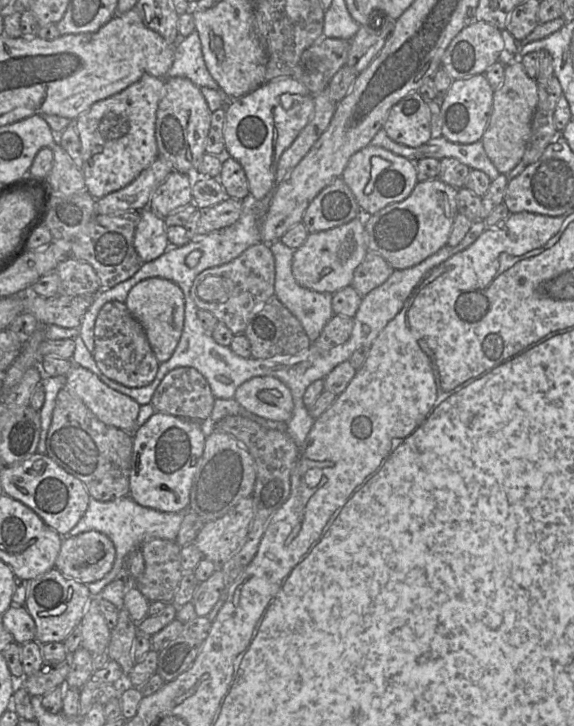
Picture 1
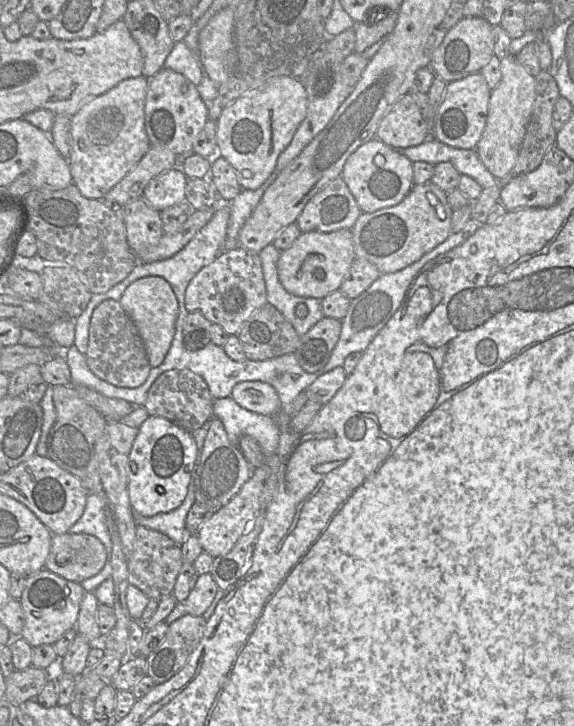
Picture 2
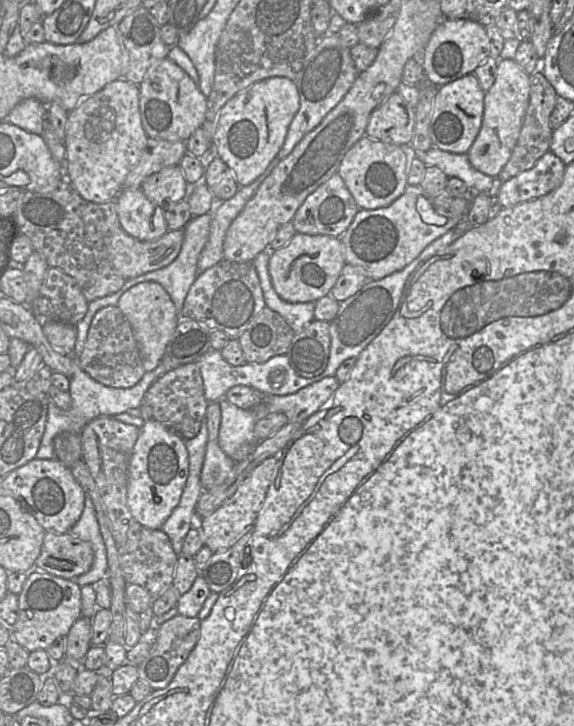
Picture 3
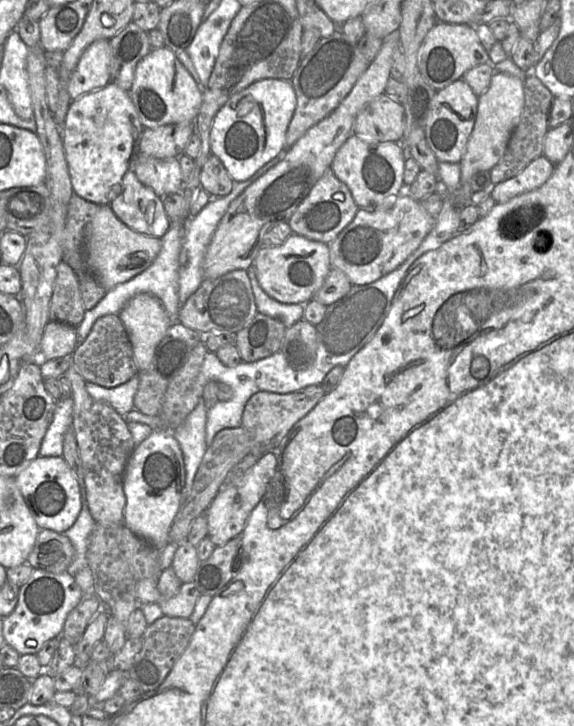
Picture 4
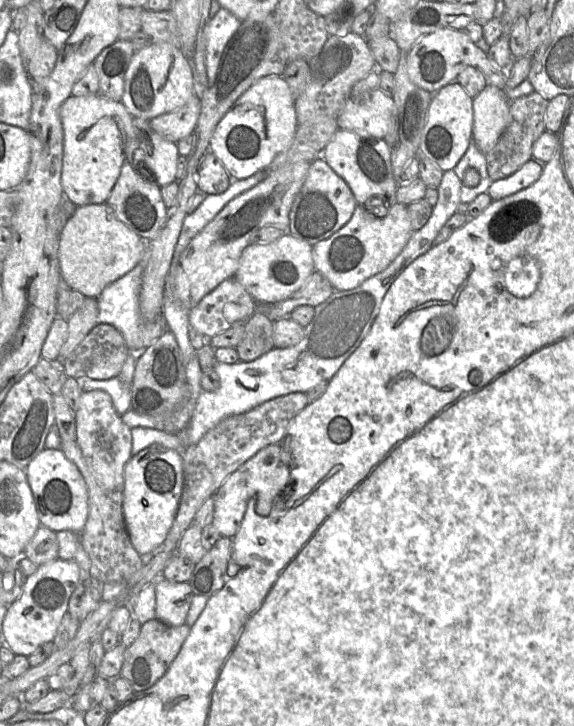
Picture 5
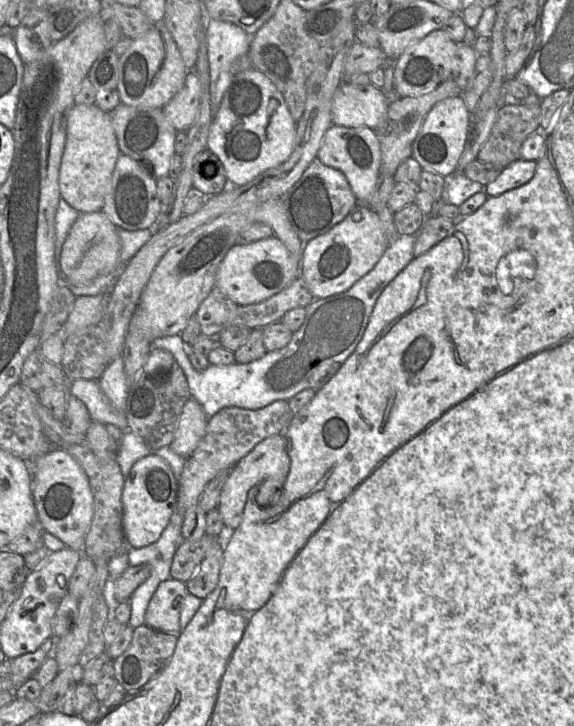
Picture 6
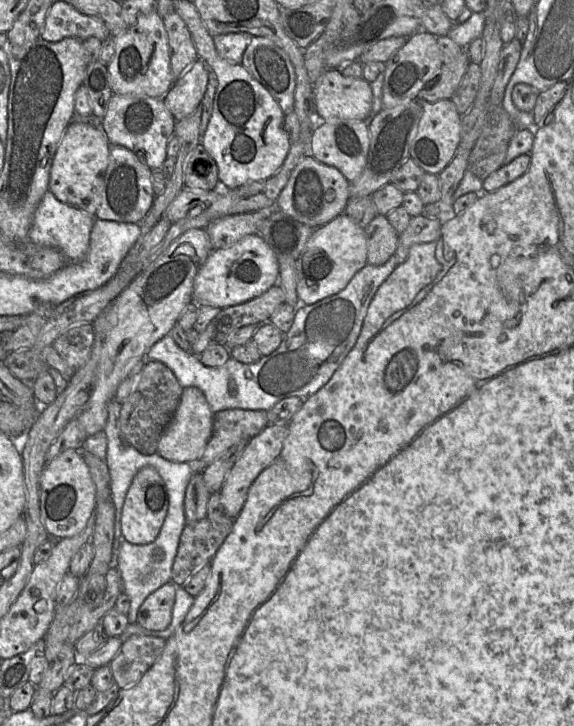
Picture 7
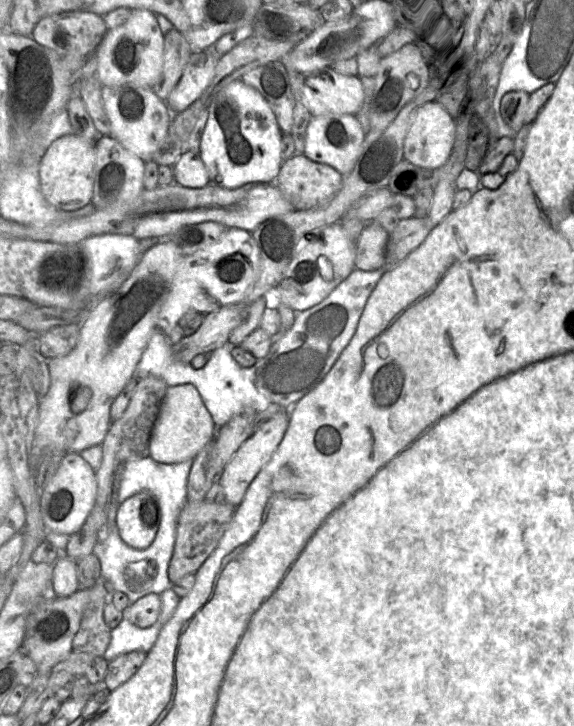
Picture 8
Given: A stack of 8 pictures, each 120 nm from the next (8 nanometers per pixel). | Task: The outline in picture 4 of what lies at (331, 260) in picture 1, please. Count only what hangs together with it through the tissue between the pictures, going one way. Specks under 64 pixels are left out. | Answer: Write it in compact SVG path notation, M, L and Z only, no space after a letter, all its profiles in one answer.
M291 234L279 246L262 246L253 262L261 288L271 298L284 304L303 304L313 299L331 270L329 245Z

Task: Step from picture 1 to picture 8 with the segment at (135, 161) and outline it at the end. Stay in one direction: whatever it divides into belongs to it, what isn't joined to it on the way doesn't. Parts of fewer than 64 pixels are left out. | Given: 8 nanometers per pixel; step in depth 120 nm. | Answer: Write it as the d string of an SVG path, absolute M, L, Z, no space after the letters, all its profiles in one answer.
M74 134L55 140L39 164L41 191L46 201L61 211L76 211L92 202L94 189L95 147Z

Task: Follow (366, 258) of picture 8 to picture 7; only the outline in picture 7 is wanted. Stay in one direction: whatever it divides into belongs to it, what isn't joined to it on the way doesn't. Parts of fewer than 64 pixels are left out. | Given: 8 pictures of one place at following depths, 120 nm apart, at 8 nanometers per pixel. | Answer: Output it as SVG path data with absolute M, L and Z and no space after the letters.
M378 214L365 228L367 237L367 263L382 265L394 255L399 235L385 215Z

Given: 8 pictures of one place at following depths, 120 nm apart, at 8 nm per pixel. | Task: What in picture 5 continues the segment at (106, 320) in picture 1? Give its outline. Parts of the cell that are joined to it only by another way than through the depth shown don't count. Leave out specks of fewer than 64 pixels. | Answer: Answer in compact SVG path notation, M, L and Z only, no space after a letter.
M98 324L81 341L77 348L64 361L65 373L78 380L88 377L93 380L109 380L119 376L129 355L122 334L110 324Z

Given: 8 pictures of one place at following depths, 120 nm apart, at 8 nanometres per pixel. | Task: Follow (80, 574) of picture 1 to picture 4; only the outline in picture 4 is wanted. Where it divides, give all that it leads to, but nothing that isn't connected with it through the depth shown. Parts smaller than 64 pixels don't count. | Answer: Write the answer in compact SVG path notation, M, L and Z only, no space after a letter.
M40 529L35 545L27 558L34 570L51 573L66 572L75 549L67 536L49 529Z

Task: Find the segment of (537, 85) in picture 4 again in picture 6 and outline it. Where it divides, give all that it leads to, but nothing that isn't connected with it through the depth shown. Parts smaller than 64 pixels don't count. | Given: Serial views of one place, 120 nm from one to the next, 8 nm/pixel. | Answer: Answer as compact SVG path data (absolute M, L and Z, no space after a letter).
M540 103L530 105L501 105L498 109L496 122L490 136L478 152L477 160L505 168L520 159L521 147L524 141L533 133L541 131Z

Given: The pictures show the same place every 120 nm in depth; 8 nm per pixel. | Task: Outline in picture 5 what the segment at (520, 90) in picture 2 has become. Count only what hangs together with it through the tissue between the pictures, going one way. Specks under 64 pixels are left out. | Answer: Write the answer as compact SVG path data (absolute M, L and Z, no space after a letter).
M487 85L473 99L473 141L484 153L496 145L510 118L510 100L504 89Z

